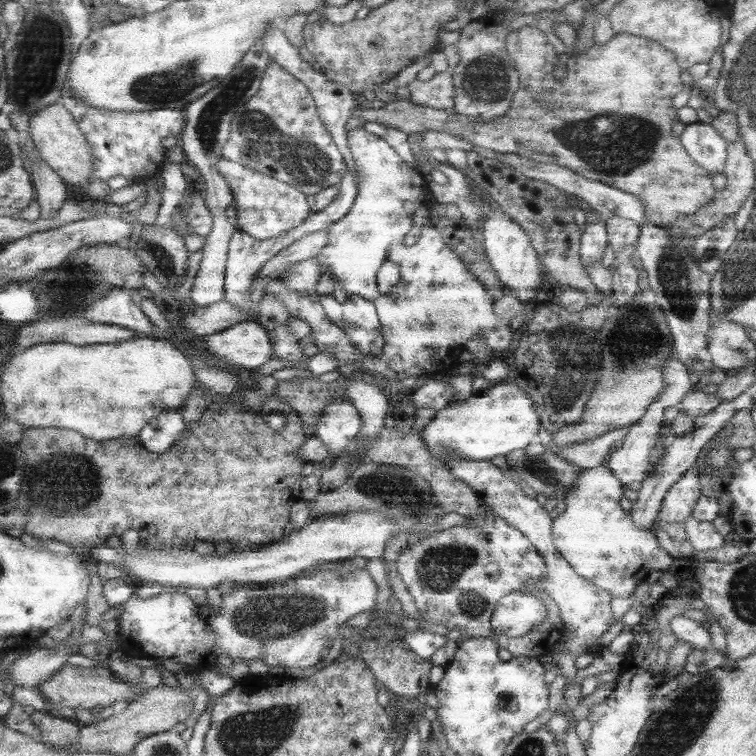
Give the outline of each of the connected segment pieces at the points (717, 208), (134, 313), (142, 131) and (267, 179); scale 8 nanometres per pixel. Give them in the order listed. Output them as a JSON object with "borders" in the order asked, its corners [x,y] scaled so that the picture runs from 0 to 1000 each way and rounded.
{"borders":[[[[954,148],[950,153],[942,157],[940,165],[954,177],[962,187],[962,213],[958,225],[954,228],[960,234],[963,242],[960,249],[954,254],[947,254],[947,259],[937,272],[926,275],[915,288],[905,288],[897,294],[889,294],[886,299],[880,299],[881,306],[886,306],[890,315],[918,313],[929,312],[931,307],[942,304],[952,295],[958,295],[962,290],[968,290],[987,267],[989,259],[999,246],[999,230],[996,212],[989,204],[987,192],[979,180],[976,165],[974,161],[972,151]]],[[[151,384],[146,392],[130,397],[122,407],[116,407],[106,421],[116,421],[119,426],[153,429],[177,437],[185,444],[204,444],[206,431],[175,396],[172,384]]],[[[86,114],[83,136],[99,151],[111,177],[126,197],[126,238],[146,239],[164,233],[175,241],[192,241],[214,231],[221,220],[224,200],[217,183],[238,183],[247,167],[247,149],[238,144],[212,144],[188,148],[142,147],[127,143],[97,126],[94,114]]],[[[296,209],[291,210],[287,218],[308,251],[317,280],[317,303],[324,304],[325,310],[341,317],[368,315],[402,298],[402,294],[415,283],[415,275],[410,274],[407,267],[409,258],[385,242],[361,235],[360,231],[336,225],[321,216]]]]}

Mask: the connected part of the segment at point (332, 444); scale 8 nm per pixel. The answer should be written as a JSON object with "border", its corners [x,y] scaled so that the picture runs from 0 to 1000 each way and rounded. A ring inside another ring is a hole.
{"border":[[[462,529],[437,536],[418,567],[418,575],[437,594],[437,606],[447,606],[472,579],[479,554],[471,536]]]}

